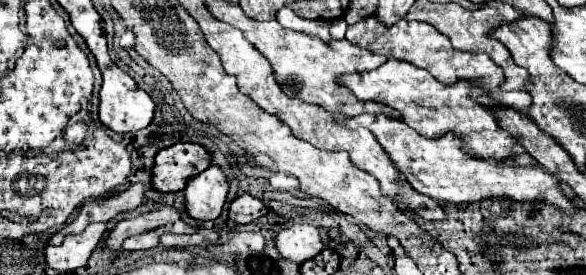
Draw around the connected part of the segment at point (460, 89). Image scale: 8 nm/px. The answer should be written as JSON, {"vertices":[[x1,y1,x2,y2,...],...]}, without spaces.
{"vertices":[[387,60,377,70,343,76,341,84,345,84,359,100,375,100,399,110,403,120,425,138,441,138,447,132,461,136,461,148,483,160,489,158,491,162,505,162,515,158,519,150,517,140,499,126,495,112,471,100,473,84,469,80,459,80,453,86,445,86,439,80,433,80,427,70,421,70,409,62]]}

